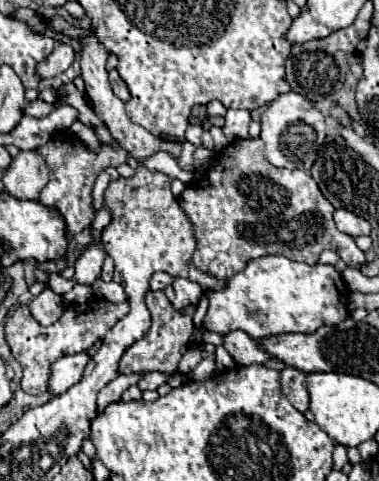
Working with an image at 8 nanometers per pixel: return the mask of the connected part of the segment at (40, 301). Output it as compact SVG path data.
M46 288L42 294L32 298L30 312L42 326L54 324L64 312L64 300L62 300L62 296L58 296L50 288Z

